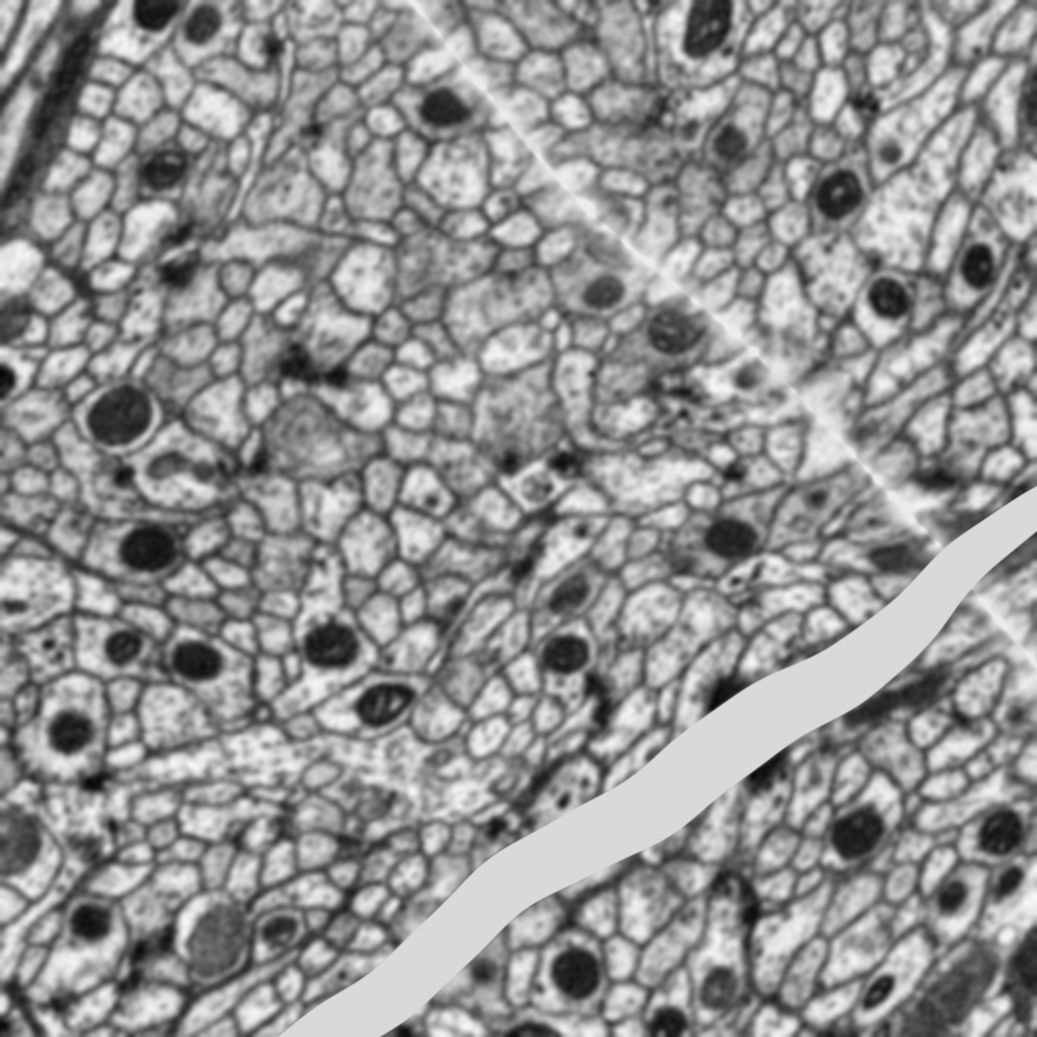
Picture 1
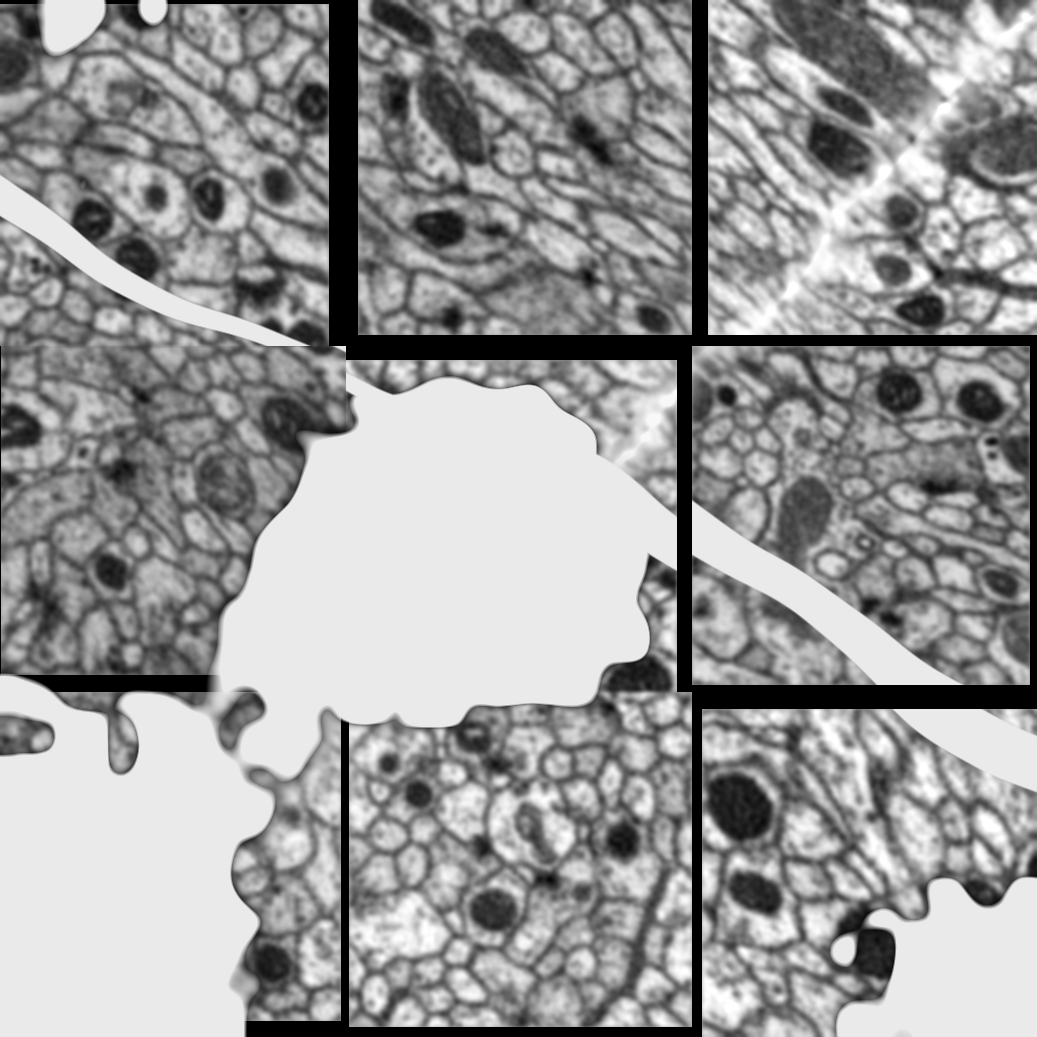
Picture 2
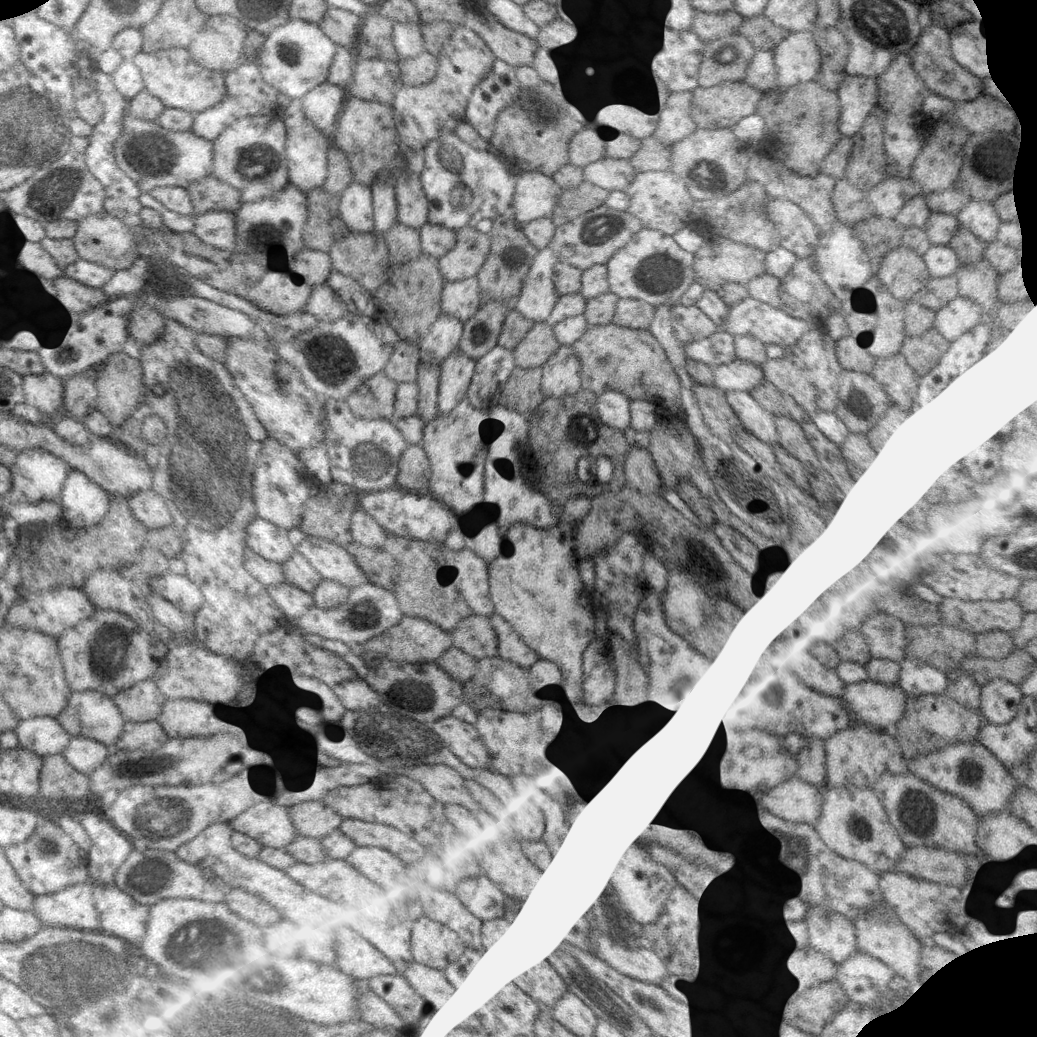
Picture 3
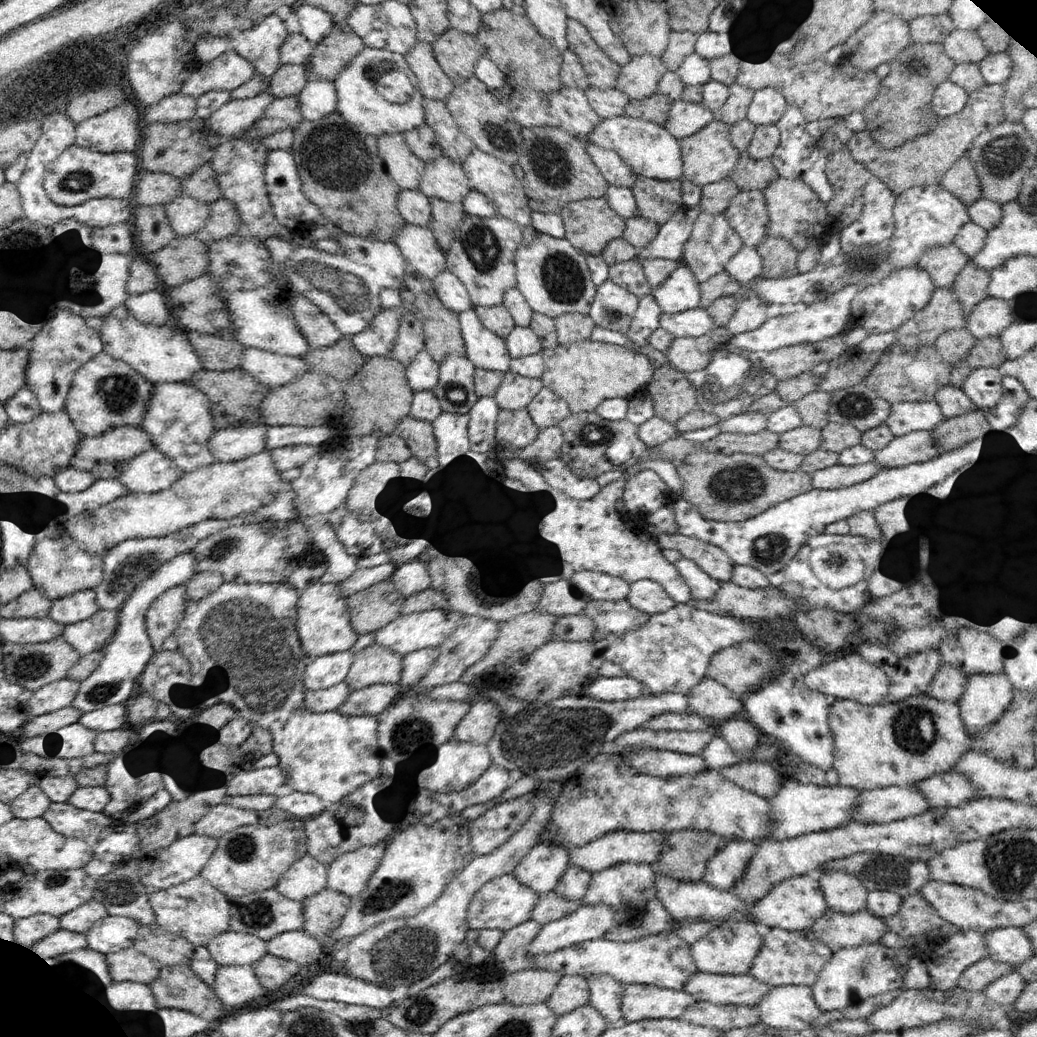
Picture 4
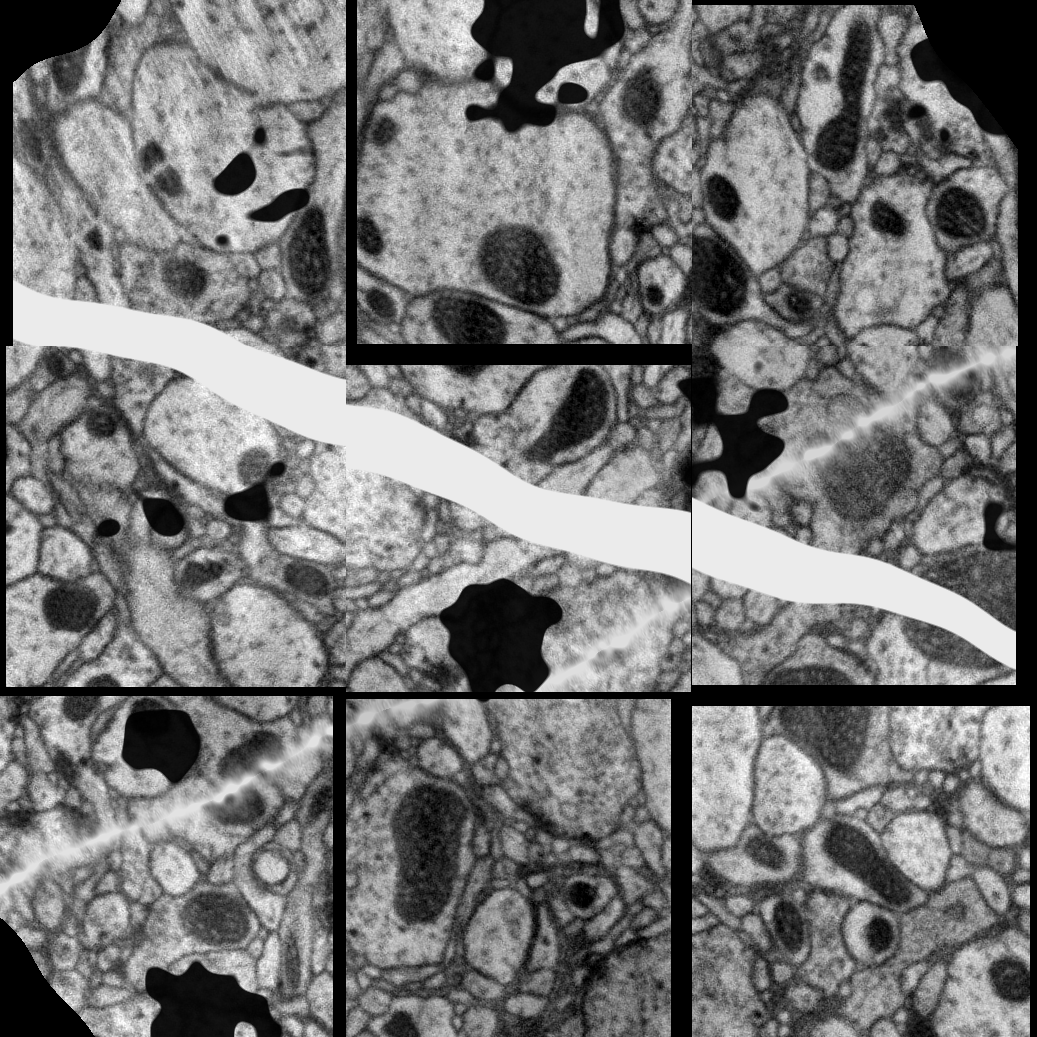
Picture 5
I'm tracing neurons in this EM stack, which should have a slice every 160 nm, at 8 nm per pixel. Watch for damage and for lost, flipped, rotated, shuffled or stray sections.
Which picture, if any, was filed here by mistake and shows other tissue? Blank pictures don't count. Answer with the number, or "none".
5

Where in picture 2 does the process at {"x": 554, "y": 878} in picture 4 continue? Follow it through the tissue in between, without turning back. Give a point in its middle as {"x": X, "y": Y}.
{"x": 749, "y": 223}

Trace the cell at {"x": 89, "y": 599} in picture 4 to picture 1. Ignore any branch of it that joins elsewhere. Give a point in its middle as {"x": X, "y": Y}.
{"x": 219, "y": 824}

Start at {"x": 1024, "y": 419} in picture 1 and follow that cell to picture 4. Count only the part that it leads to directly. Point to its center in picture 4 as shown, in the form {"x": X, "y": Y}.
{"x": 985, "y": 700}

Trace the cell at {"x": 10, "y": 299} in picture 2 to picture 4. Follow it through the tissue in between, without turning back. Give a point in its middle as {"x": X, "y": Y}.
{"x": 1018, "y": 339}

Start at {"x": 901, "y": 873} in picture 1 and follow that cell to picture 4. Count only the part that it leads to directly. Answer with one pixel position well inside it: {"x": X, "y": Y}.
{"x": 571, "y": 994}

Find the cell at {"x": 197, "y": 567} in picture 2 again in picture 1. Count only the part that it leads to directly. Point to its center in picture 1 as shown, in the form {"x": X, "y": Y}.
{"x": 556, "y": 206}

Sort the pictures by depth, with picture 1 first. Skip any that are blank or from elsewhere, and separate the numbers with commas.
1, 2, 3, 4

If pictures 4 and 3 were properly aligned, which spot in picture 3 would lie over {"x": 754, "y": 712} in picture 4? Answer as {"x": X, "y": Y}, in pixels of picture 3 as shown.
{"x": 565, "y": 805}

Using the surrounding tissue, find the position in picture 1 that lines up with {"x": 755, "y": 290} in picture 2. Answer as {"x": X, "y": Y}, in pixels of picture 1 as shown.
{"x": 724, "y": 818}

